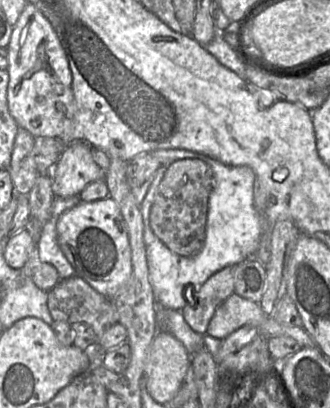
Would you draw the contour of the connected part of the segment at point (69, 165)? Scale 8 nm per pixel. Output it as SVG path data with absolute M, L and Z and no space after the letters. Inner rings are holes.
M82 141L66 145L50 171L55 197L79 196L91 182L105 180L105 172L93 159L92 147Z

